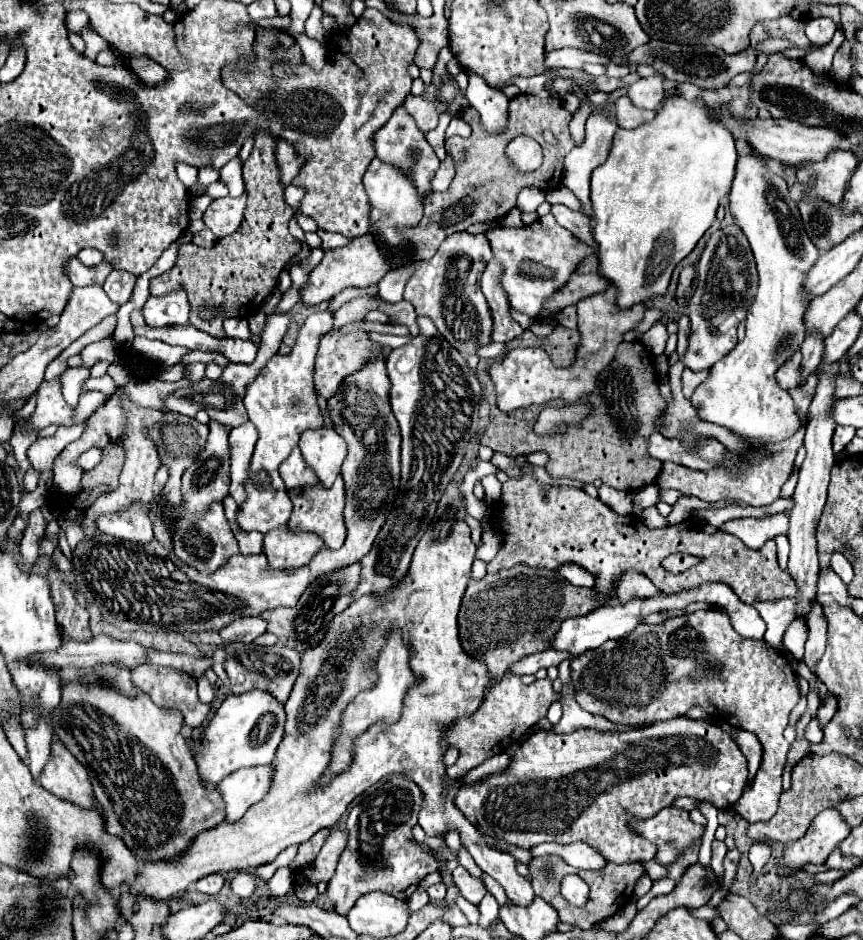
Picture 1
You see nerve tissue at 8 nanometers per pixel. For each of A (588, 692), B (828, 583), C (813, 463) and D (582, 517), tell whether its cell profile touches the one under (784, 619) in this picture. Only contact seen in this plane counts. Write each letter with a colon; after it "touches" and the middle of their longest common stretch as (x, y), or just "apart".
A: touches (771, 645)
B: apart
C: touches (795, 608)
D: touches (772, 600)

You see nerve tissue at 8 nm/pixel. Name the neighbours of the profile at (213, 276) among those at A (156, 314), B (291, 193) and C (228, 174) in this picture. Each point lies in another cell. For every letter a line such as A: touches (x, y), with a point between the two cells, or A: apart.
A: touches (186, 297)
B: touches (285, 201)
C: touches (242, 179)

